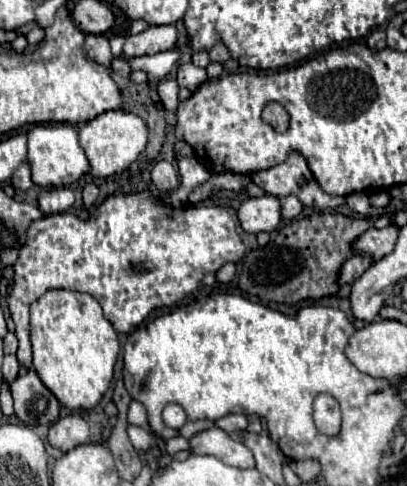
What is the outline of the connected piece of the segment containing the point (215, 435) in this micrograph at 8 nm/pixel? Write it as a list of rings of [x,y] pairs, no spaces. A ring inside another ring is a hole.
[[[211,426],[211,428],[191,436],[189,448],[191,448],[191,454],[211,454],[229,466],[255,468],[255,460],[253,460],[251,450],[245,444],[235,442],[219,426]]]

